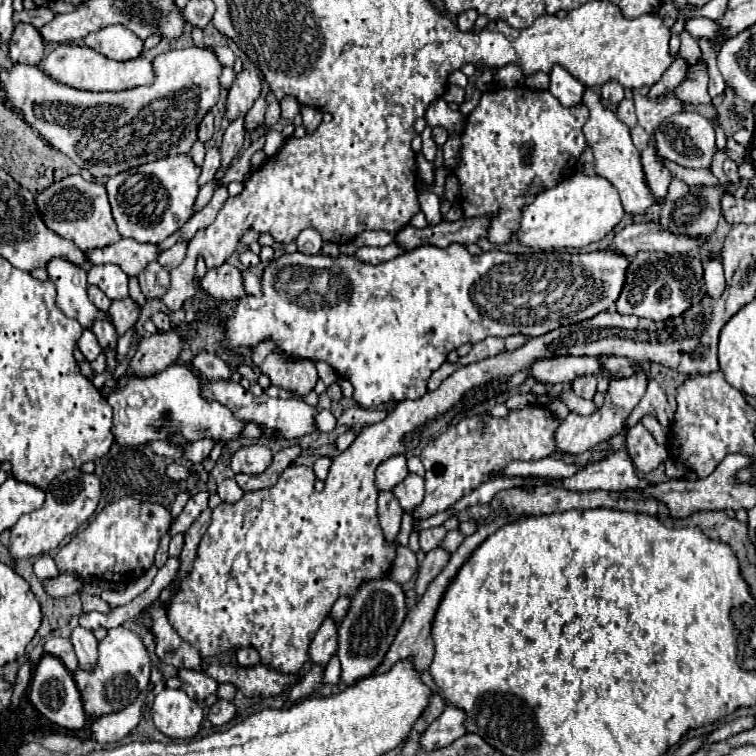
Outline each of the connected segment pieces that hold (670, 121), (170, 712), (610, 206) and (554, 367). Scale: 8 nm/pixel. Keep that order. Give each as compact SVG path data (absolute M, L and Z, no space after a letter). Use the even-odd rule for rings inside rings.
M675 113L671 117L667 117L657 129L655 129L655 139L657 139L657 153L667 159L673 161L681 167L691 167L691 169L699 169L699 167L711 167L713 155L715 155L715 129L713 125L699 113Z
M163 689L151 707L155 727L173 739L191 739L197 735L203 709L181 689Z
M575 173L565 177L557 187L539 193L535 201L523 209L517 241L543 251L585 247L593 241L601 241L607 233L611 233L621 223L623 215L625 209L621 205L619 193L607 179Z
M553 357L533 365L531 377L541 383L573 383L583 375L601 375L599 357Z

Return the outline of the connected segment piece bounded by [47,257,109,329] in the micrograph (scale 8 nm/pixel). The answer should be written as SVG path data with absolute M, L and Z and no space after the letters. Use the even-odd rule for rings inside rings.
M61 257L51 259L47 263L49 279L57 287L57 307L67 315L77 319L85 329L95 319L107 319L107 313L101 313L87 297L85 281L87 271L79 265L73 265L71 261L65 261Z

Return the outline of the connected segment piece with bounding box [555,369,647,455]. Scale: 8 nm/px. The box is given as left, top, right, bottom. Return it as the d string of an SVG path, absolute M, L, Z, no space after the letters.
M641 369L641 373L633 373L633 377L617 377L617 381L609 381L609 389L607 389L607 395L605 395L605 405L601 409L597 409L589 417L579 417L577 413L569 413L561 421L561 425L555 431L557 453L559 455L581 455L581 453L593 449L595 445L599 445L601 441L605 441L613 435L625 433L623 421L633 411L633 407L639 403L645 389L647 389L647 377L645 377L643 369Z

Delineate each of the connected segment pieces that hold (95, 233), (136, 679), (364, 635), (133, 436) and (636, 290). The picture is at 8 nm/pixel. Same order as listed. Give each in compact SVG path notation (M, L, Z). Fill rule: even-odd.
M69 175L59 183L53 183L45 191L41 191L35 197L35 203L45 225L51 231L55 231L59 237L73 241L81 251L107 247L121 239L111 215L107 191L101 183L89 183L81 175Z
M115 627L107 631L107 637L99 643L99 661L93 673L75 673L73 679L83 699L85 713L91 717L101 717L107 713L121 711L137 699L137 695L149 683L151 659L143 641L127 627Z
M389 577L367 581L357 589L355 597L351 599L351 607L339 625L337 657L341 661L341 683L345 687L353 685L357 679L369 677L381 665L385 653L389 651L389 645L393 643L399 627L405 621L405 615L407 605L403 589Z
M173 363L161 373L147 375L147 377L137 377L137 375L123 375L117 381L117 389L107 397L107 403L113 407L113 437L115 443L121 447L127 445L149 445L151 441L169 441L171 435L181 435L185 441L191 445L199 439L211 439L215 443L229 443L237 441L243 437L245 423L233 415L233 411L219 401L207 401L203 395L203 379L195 375L185 363Z
M641 251L631 257L627 271L627 283L615 303L621 315L635 315L653 321L665 321L685 313L691 305L697 305L705 297L703 265L697 257L667 255L655 251ZM653 265L653 267L647 267Z

